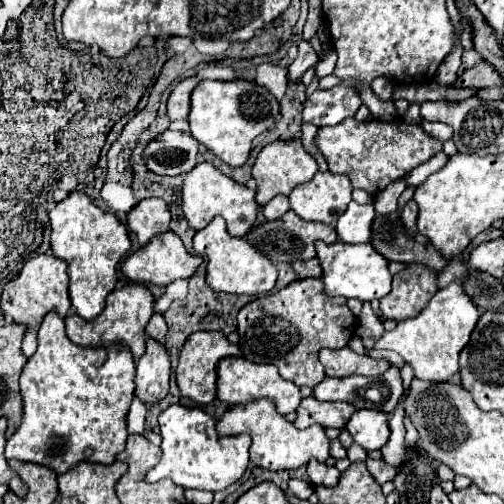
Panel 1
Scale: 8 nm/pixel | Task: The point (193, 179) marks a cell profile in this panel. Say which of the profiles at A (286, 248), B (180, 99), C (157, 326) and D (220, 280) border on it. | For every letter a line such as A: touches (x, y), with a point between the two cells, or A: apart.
A: touches (249, 229)
B: apart
C: apart
D: touches (224, 224)

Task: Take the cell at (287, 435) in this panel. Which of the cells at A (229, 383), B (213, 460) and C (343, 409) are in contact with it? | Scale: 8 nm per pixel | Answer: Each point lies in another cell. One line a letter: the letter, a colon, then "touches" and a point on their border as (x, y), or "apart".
A: touches (260, 399)
B: touches (236, 435)
C: touches (309, 426)

